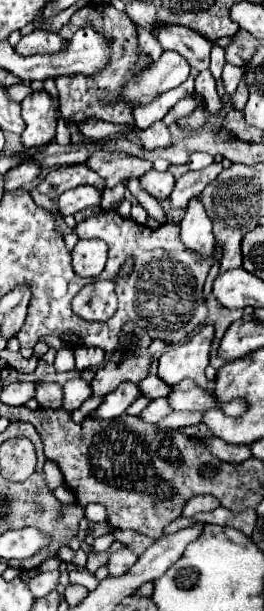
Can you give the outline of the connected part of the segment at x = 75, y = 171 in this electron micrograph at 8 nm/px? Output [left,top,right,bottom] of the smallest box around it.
[38,163,104,199]

